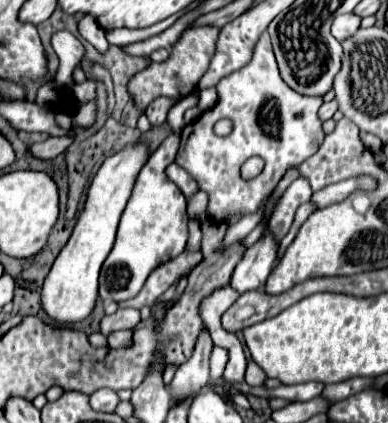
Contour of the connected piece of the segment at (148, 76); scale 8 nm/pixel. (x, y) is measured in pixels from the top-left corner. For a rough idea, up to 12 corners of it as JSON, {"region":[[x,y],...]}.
{"region":[[187,28],[171,56],[129,82],[137,106],[193,92],[219,28]]}

